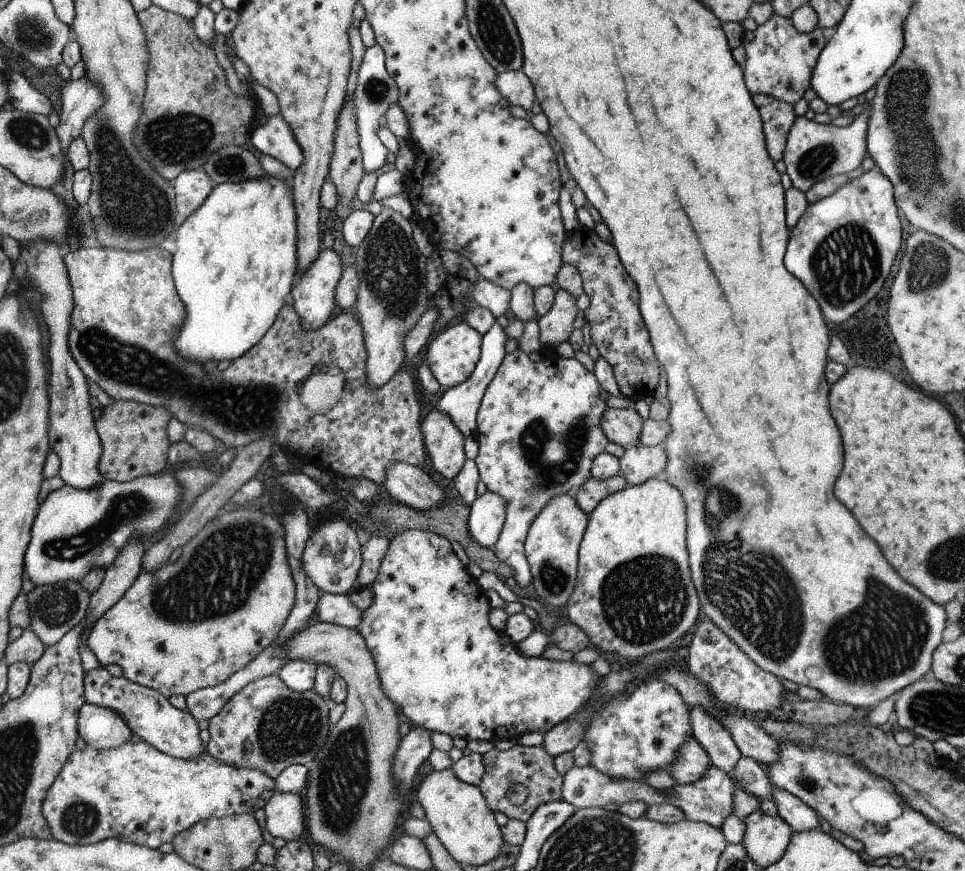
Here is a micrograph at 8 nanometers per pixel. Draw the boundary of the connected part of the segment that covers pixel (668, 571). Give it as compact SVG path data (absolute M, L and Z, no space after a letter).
M654 476L654 478L648 478L644 484L630 485L628 483L624 490L614 492L614 494L606 496L604 500L600 500L600 504L596 504L596 508L587 515L588 526L586 526L586 532L584 532L584 538L582 538L578 550L576 585L563 612L565 621L576 624L580 630L584 630L584 634L592 640L593 647L598 648L602 654L608 652L608 654L618 655L626 660L636 660L640 656L668 649L671 644L674 644L678 638L682 638L692 626L696 625L701 610L696 588L692 584L690 566L688 566L687 510L682 493L674 486L670 486L663 476Z

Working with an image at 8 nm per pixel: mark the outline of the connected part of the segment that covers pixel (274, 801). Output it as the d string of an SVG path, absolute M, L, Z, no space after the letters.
M275 791L263 810L266 829L272 837L296 841L306 830L304 803L296 793Z

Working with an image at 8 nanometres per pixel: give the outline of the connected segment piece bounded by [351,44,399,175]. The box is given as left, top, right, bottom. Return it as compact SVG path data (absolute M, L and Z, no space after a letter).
M376 44L367 48L360 63L357 82L352 86L352 98L354 98L354 108L356 108L356 122L358 122L358 134L360 134L360 152L362 152L362 168L364 174L380 170L384 164L388 163L387 156L389 150L378 138L377 131L384 126L384 116L390 104L398 102L398 86L394 83L392 76L388 75L385 68L384 50Z

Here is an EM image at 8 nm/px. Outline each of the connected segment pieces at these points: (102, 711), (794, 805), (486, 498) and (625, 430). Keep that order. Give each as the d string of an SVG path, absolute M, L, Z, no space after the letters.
M90 702L82 706L77 729L81 740L97 750L114 749L135 739L124 716L114 712L114 708L110 710Z
M771 786L771 788L772 798L776 802L779 816L790 826L793 832L821 828L820 818L810 806L786 790L780 790L776 786Z
M485 493L478 496L469 508L468 532L482 548L491 548L498 542L506 520L506 500L498 494Z
M606 408L600 426L606 438L624 449L638 445L644 420L635 409Z

